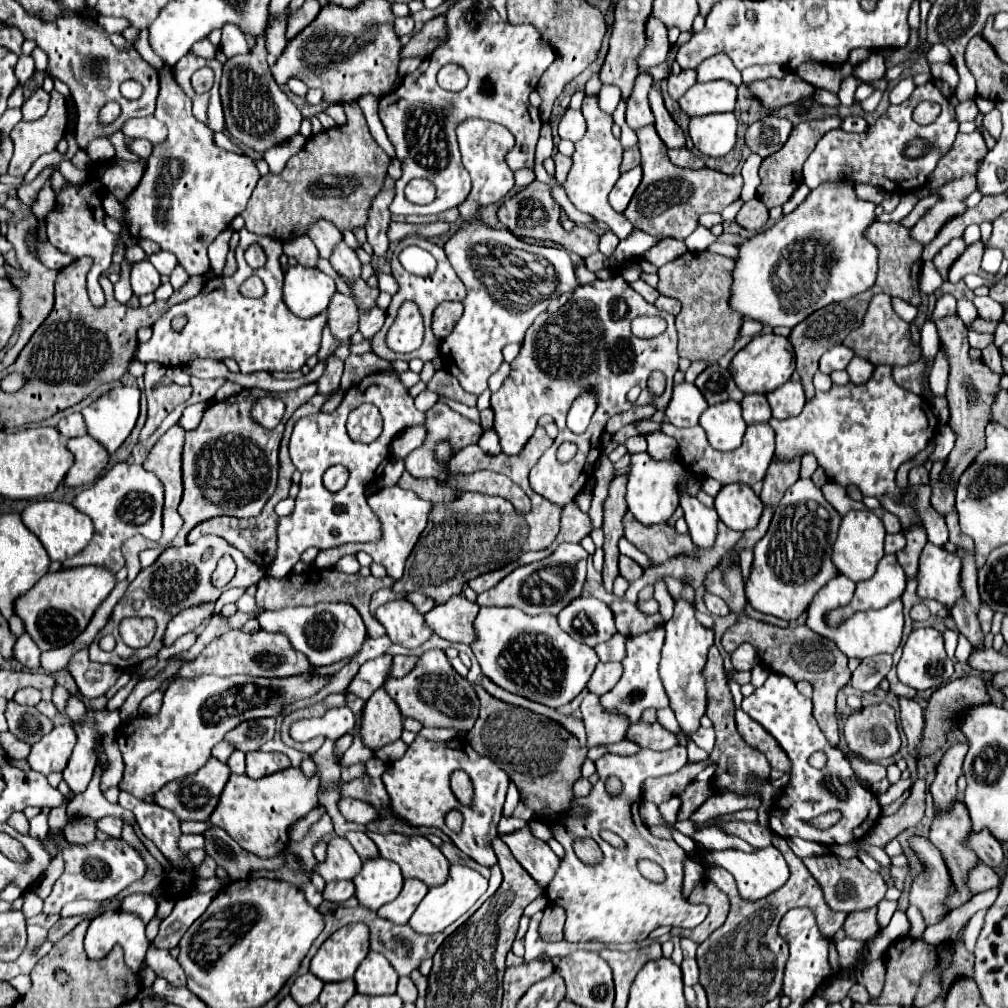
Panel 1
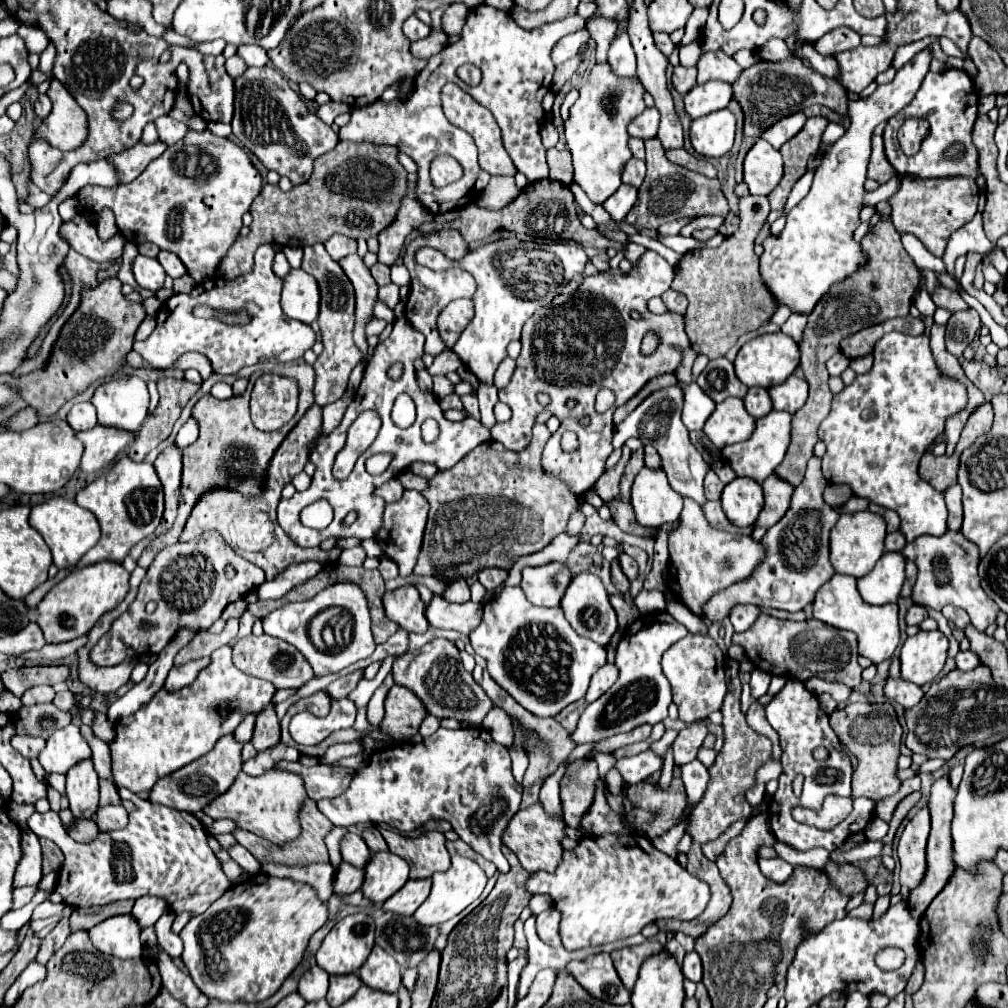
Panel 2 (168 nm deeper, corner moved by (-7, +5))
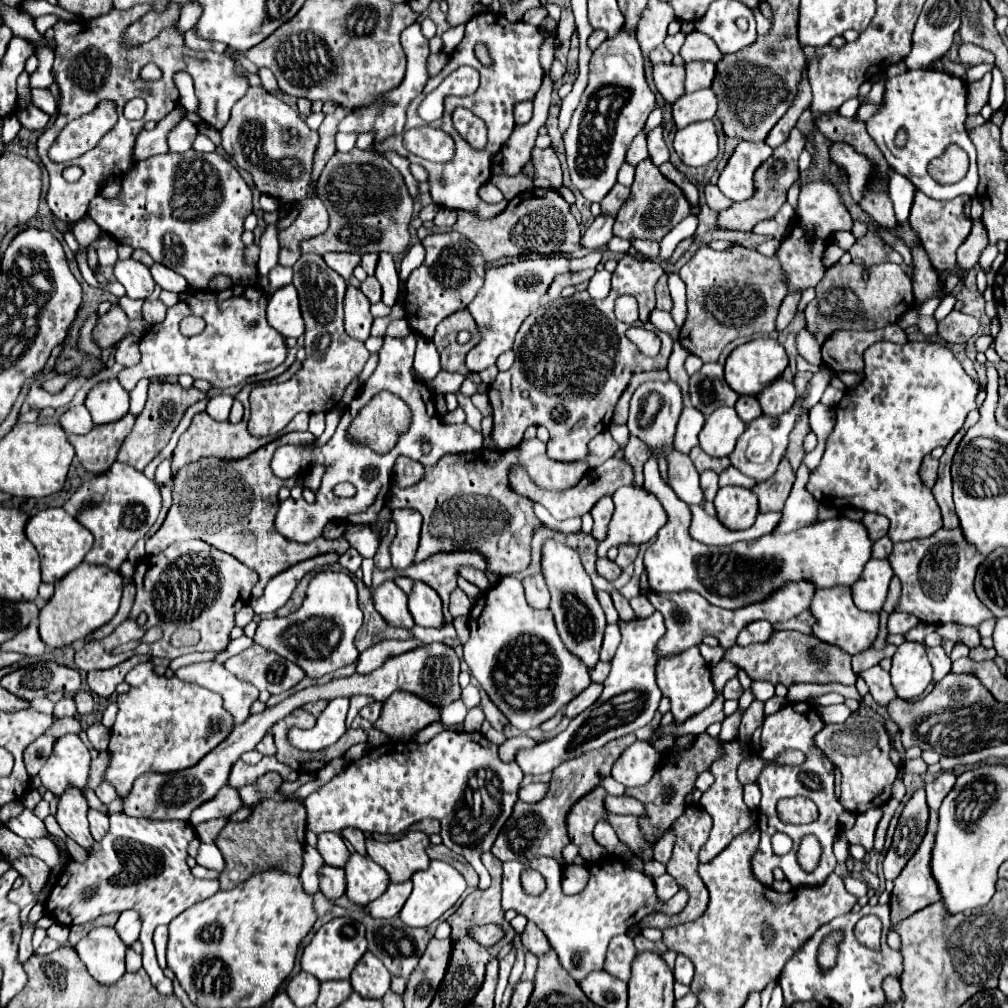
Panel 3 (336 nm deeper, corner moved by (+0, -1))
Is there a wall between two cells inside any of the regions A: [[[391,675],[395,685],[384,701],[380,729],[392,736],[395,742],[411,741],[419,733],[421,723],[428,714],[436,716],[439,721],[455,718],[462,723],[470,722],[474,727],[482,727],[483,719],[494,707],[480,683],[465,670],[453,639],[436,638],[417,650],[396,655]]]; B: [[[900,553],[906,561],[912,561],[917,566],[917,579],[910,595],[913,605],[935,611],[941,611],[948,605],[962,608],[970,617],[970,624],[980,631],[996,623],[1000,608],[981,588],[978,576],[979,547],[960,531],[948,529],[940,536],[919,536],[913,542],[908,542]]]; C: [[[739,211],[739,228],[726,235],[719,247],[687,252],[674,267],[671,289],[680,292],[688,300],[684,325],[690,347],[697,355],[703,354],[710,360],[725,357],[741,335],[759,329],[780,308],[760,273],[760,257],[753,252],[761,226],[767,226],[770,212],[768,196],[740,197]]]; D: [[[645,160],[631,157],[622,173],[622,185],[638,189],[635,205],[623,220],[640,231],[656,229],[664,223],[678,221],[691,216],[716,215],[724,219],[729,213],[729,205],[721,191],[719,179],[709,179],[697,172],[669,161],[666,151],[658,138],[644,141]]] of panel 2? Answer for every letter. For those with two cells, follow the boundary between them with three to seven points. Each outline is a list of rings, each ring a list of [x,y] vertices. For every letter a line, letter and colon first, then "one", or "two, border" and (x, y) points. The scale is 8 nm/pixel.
A: two, border (395, 685), (402, 685), (413, 692), (420, 699), (428, 713)
B: one
C: one
D: two, border (644, 161), (645, 172), (638, 189)

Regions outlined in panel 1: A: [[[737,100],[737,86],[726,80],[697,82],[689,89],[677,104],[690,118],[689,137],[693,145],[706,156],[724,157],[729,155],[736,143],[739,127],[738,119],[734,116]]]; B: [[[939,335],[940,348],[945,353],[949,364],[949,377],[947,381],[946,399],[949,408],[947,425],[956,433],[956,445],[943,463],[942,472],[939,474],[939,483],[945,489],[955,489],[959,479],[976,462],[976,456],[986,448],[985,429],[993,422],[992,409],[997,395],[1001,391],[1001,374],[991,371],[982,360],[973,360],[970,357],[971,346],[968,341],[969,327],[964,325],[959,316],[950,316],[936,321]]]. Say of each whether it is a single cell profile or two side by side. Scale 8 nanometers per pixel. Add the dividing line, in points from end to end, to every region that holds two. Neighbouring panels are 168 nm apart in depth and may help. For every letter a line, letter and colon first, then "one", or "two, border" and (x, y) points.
A: two, border (732, 112), (700, 114), (691, 117)
B: one

